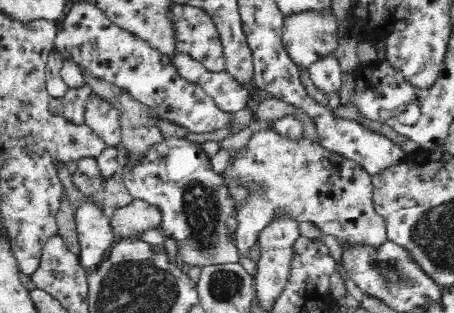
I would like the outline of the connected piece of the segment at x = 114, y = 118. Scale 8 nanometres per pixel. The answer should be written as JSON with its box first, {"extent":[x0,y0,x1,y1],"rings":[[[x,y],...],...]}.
{"extent":[83,89,121,147],"rings":[[[93,89],[84,101],[83,122],[94,130],[105,142],[107,147],[121,146],[121,127],[118,112],[113,105],[98,95]]]}

